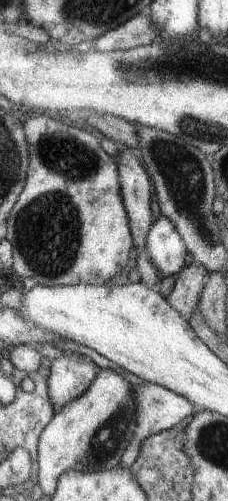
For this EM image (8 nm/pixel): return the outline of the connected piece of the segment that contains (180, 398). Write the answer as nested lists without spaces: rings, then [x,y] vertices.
[[[145,383],[139,387],[139,425],[137,437],[145,441],[161,431],[169,431],[181,425],[185,419],[207,411],[207,407],[197,405],[189,397],[175,393],[173,389]]]

